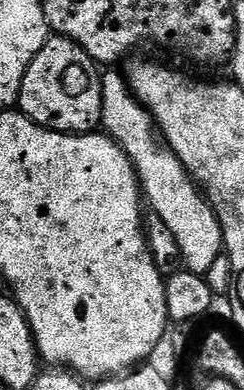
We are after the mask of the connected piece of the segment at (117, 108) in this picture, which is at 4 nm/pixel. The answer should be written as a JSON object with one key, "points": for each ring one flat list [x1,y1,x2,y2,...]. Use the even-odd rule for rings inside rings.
{"points":[[118,69,107,71,110,72,105,72,102,88,101,130,115,139,120,149,124,149,126,156,134,162,145,202,149,210,151,207,158,214,155,216,160,222,168,225,172,237,176,237,185,270,205,276,206,271,212,269,212,261,216,261,216,257,224,251,220,221,181,161,160,142,154,119,130,90,127,76,123,72,121,75]]}

